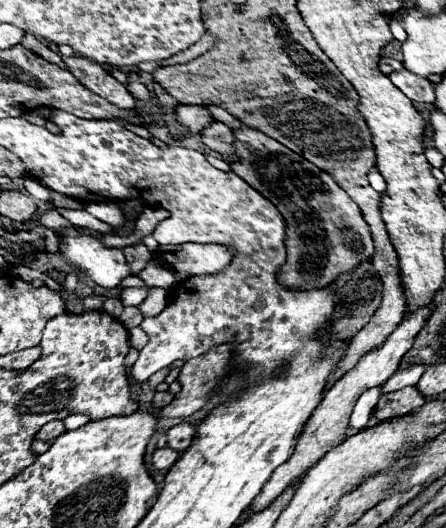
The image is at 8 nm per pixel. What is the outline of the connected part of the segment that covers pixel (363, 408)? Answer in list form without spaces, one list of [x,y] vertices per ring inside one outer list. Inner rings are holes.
[[[369,388],[363,396],[359,396],[353,414],[351,414],[351,426],[355,430],[363,430],[373,422],[373,410],[377,406],[377,400],[381,396],[381,388]]]

